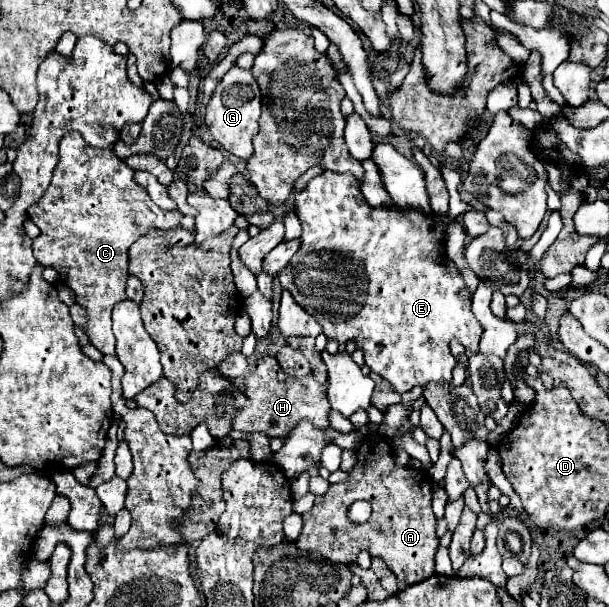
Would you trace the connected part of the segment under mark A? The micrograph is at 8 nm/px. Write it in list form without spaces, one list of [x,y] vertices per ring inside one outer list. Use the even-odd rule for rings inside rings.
[[[379,433],[375,435],[365,435],[359,449],[357,449],[357,463],[353,465],[353,469],[349,471],[347,481],[343,483],[335,483],[329,485],[327,493],[321,497],[315,497],[313,509],[309,513],[303,515],[303,529],[301,535],[297,537],[295,545],[303,551],[319,551],[323,553],[329,561],[335,563],[355,563],[359,551],[369,551],[375,557],[381,557],[387,567],[395,573],[397,577],[397,587],[399,591],[425,581],[427,577],[431,577],[435,573],[435,551],[439,547],[439,539],[435,535],[435,515],[431,509],[431,493],[433,493],[433,481],[429,479],[427,473],[423,473],[421,469],[413,469],[411,465],[407,467],[397,467],[391,455],[391,445],[385,437],[381,437]],[[363,499],[371,503],[371,517],[365,523],[353,523],[347,517],[347,511],[351,507],[353,501]]]

